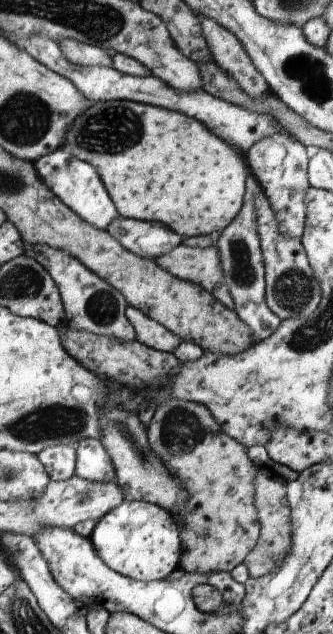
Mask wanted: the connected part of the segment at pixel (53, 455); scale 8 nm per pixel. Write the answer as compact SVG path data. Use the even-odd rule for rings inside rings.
M59 445L44 448L37 457L47 468L52 480L67 480L75 475L77 451L73 445Z

